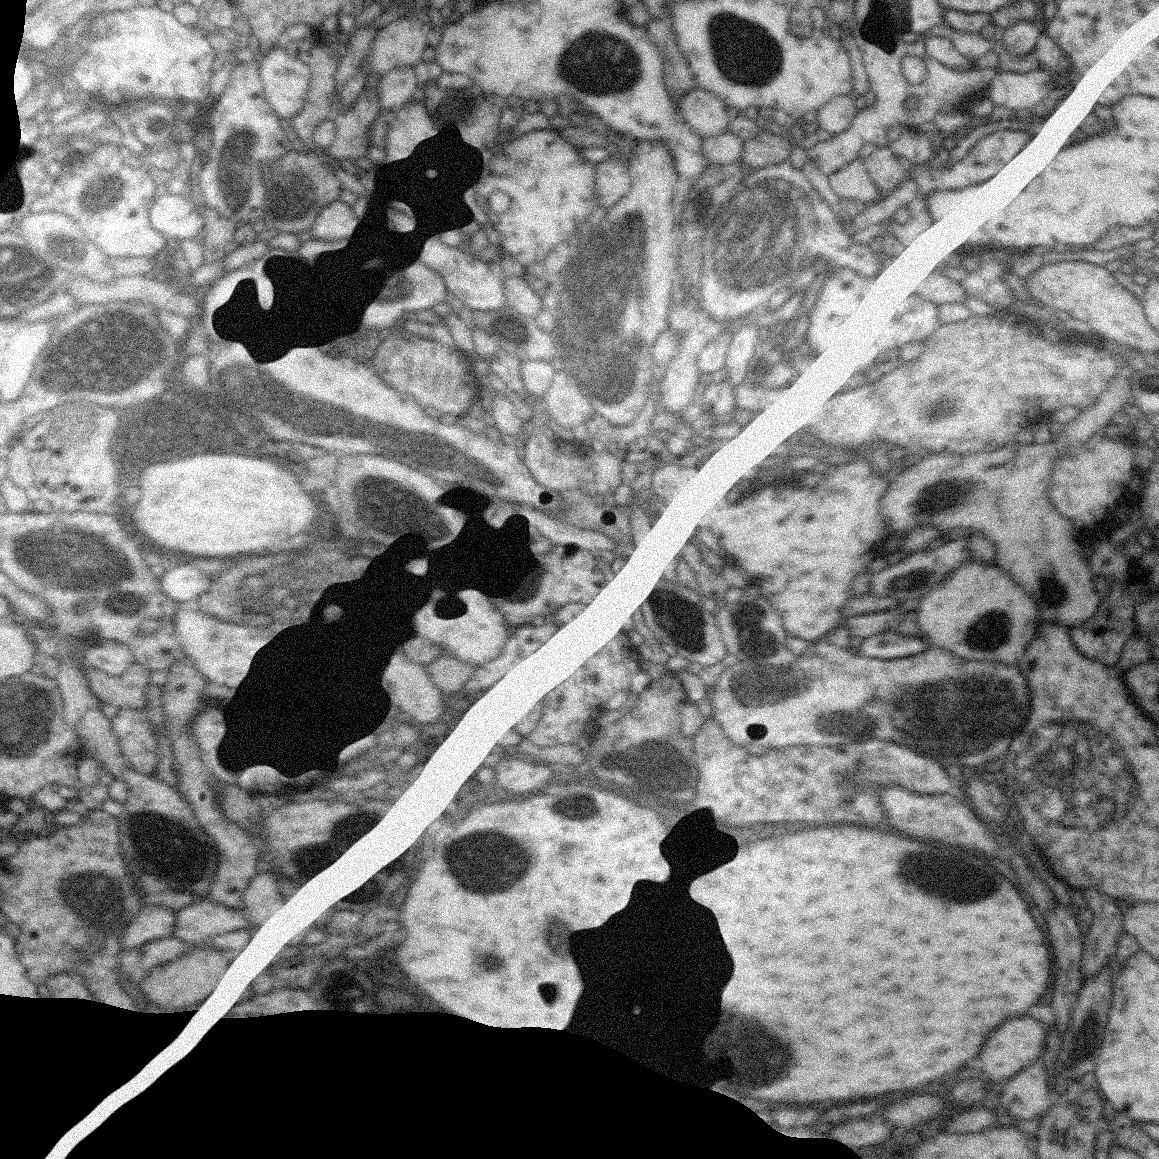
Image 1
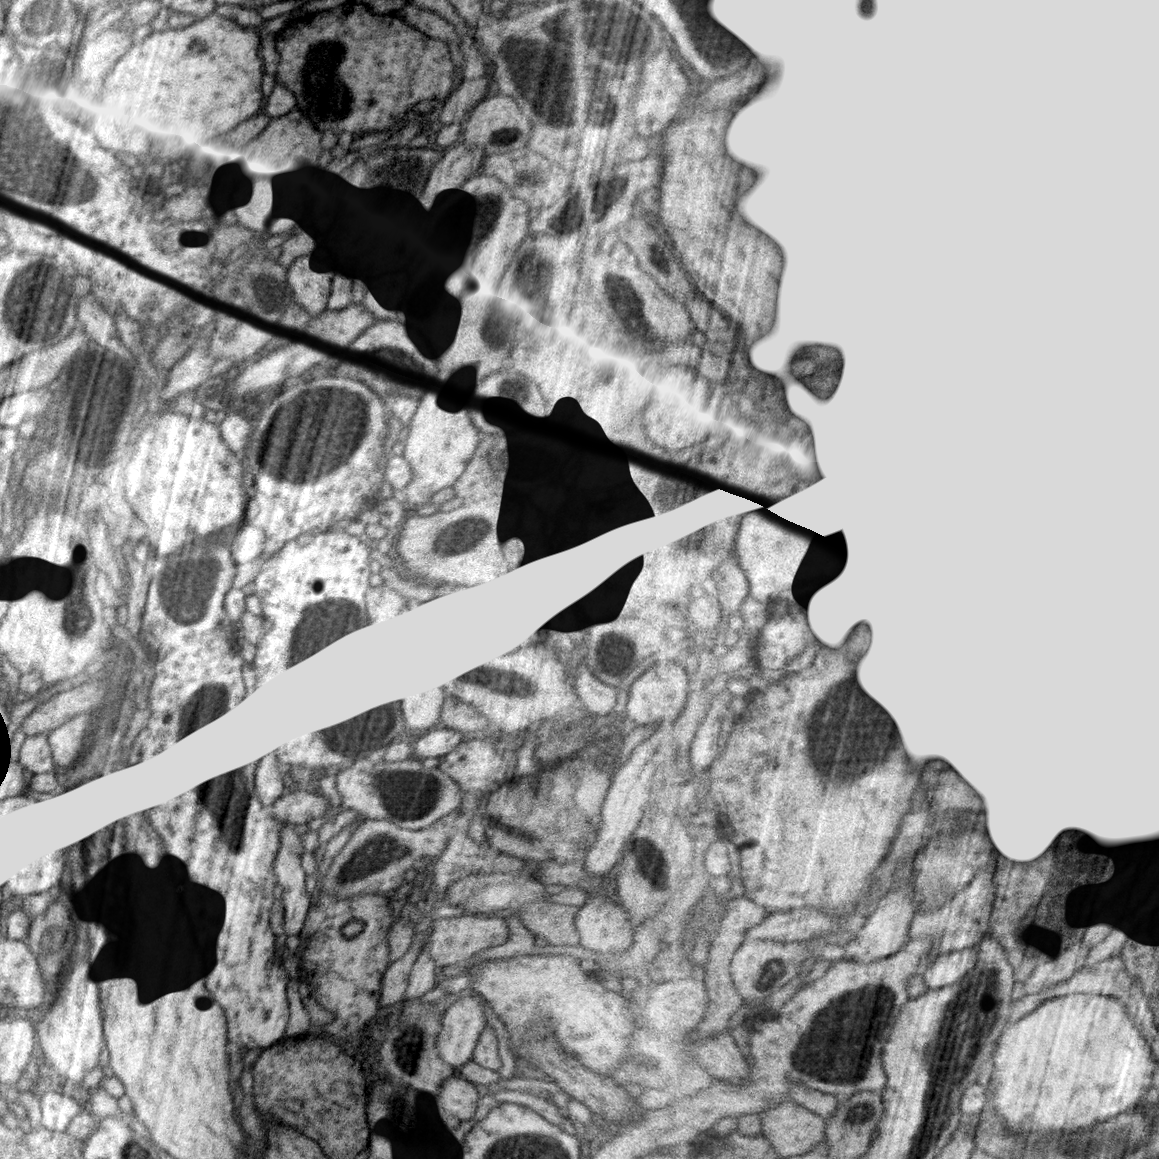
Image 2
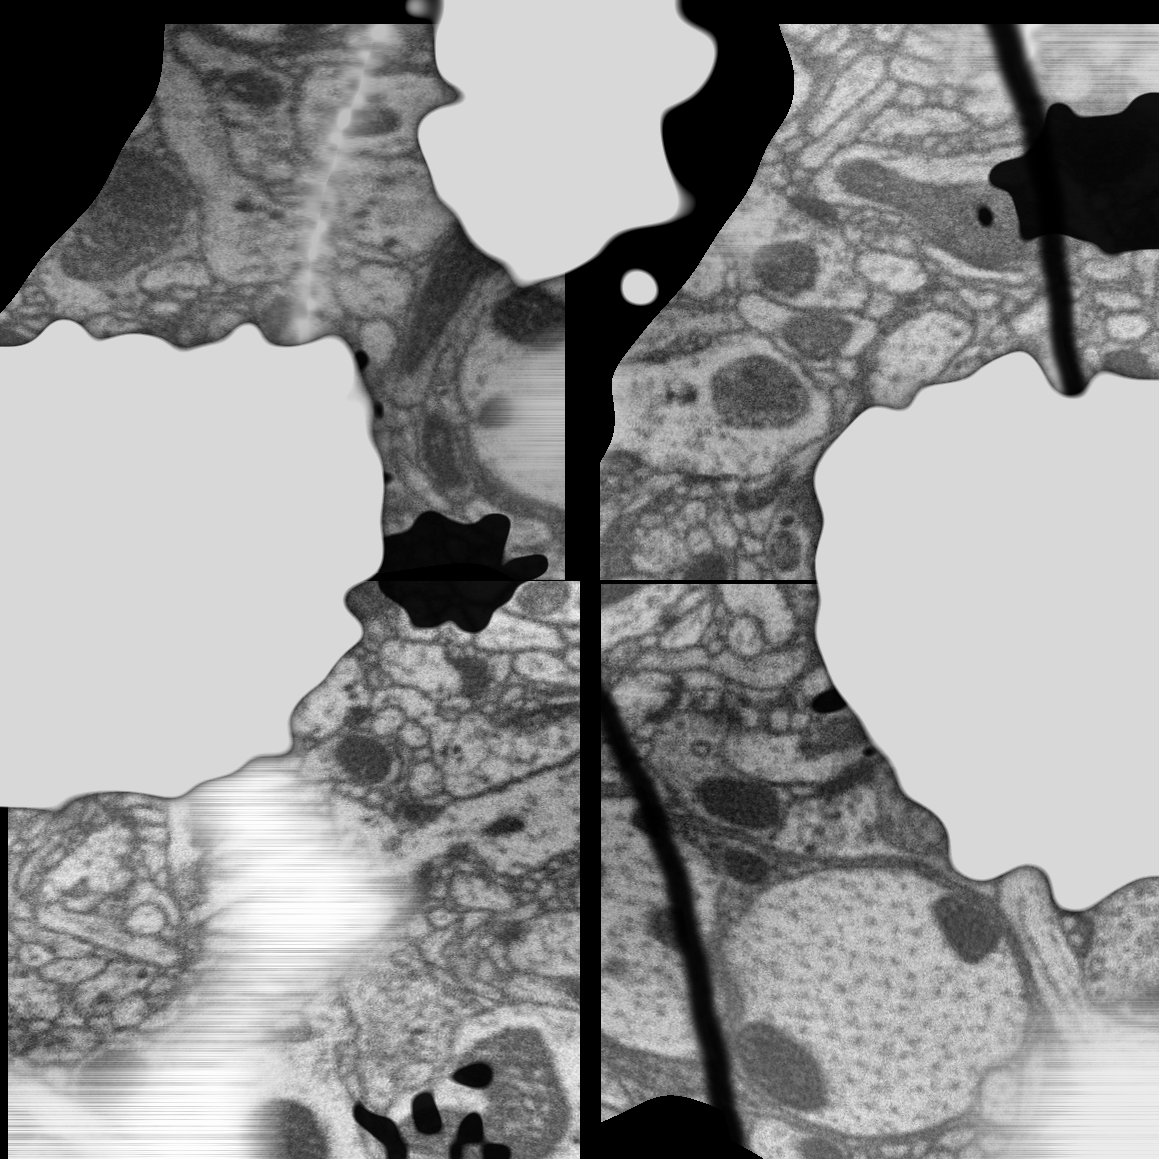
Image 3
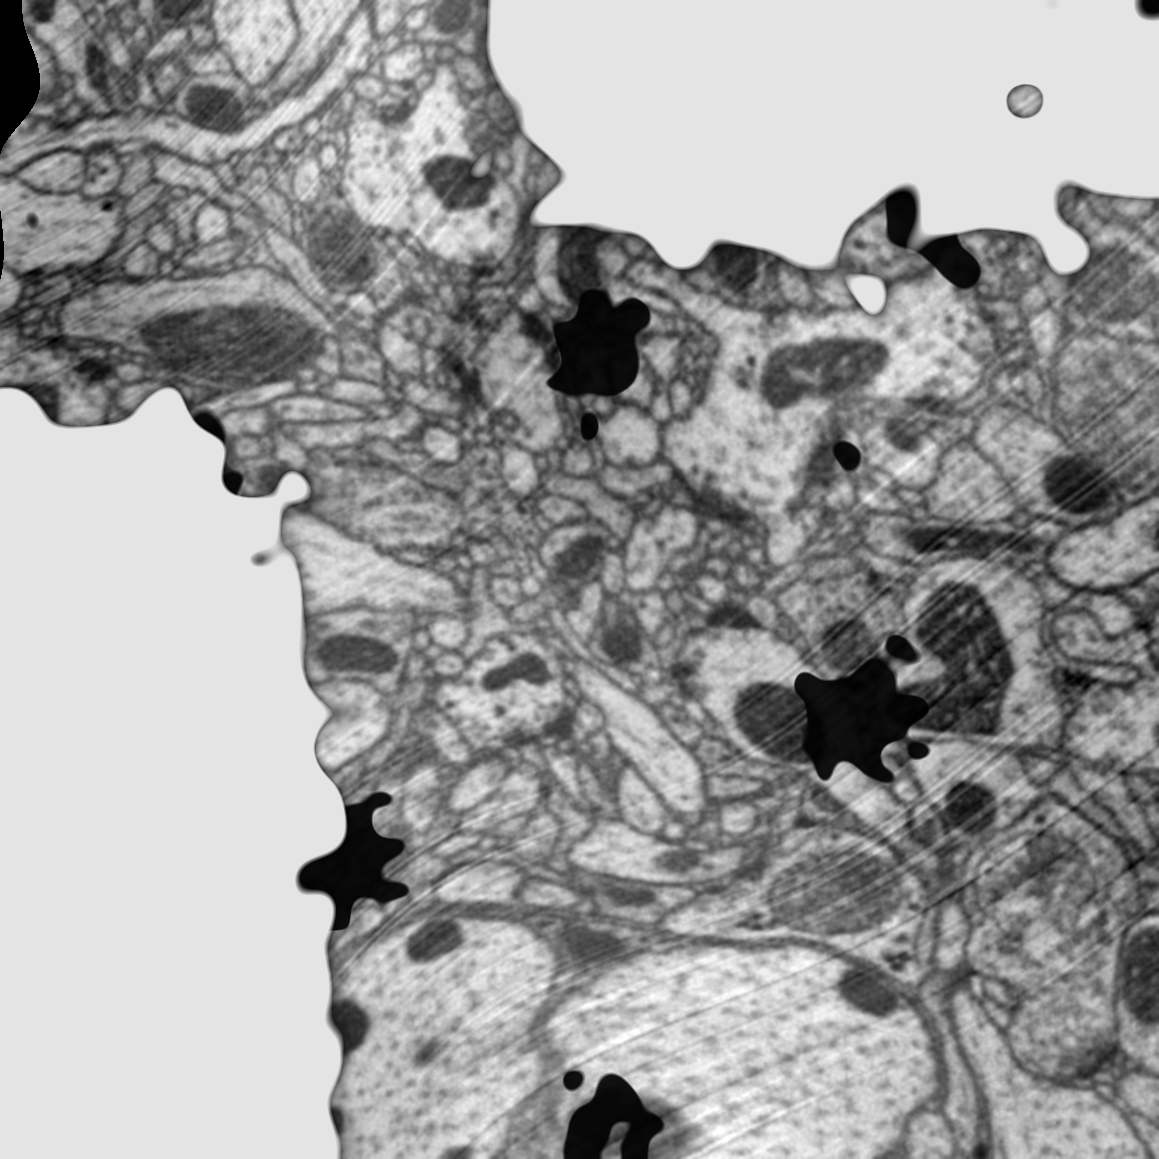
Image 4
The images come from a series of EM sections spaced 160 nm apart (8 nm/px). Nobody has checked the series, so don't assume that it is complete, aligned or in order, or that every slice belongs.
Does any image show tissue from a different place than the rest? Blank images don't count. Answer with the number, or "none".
2

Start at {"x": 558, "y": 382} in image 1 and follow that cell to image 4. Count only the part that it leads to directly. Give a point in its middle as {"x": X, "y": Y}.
{"x": 559, "y": 510}

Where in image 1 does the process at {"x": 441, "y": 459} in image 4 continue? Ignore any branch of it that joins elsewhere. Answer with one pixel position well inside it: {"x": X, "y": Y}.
{"x": 471, "y": 280}

